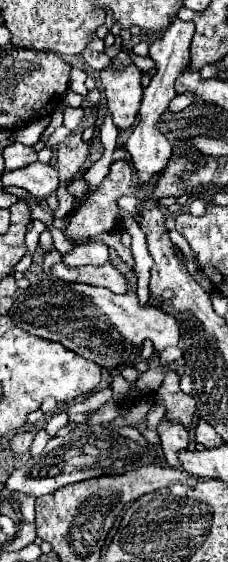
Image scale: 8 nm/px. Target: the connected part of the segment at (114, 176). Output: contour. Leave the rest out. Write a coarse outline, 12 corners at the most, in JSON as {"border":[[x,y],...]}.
{"border":[[118,161],[100,187],[68,215],[64,233],[114,231],[116,199],[144,195],[132,163]]}

